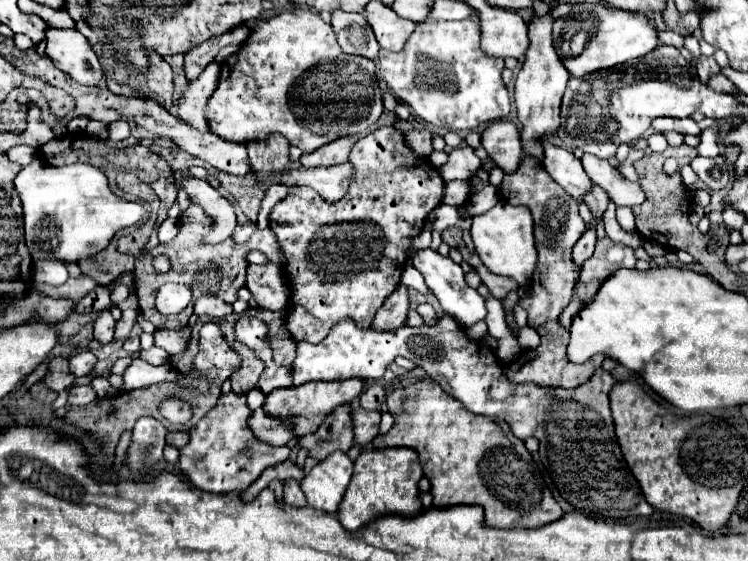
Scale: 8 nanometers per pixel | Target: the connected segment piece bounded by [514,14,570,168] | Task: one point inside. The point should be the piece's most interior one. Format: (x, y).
(540, 85)

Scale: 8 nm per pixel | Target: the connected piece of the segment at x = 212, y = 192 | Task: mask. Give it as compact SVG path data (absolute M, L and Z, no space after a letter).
M174 172L178 190L186 190L190 194L192 204L198 204L204 208L206 216L212 220L212 230L203 238L204 244L218 244L232 236L236 228L236 212L232 204L218 194L216 188L212 188L206 180L188 180L182 174Z

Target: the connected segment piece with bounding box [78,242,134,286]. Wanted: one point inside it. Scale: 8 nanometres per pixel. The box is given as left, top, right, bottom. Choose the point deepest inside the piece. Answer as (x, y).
(109, 264)

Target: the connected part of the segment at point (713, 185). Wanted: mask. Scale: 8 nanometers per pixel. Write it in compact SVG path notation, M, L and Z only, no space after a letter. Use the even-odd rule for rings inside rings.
M694 158L692 160L692 170L698 174L698 178L710 188L710 190L722 190L728 184L730 172L724 160L714 160L714 158Z

